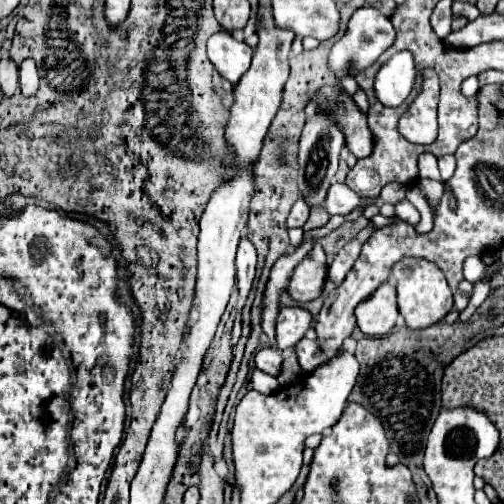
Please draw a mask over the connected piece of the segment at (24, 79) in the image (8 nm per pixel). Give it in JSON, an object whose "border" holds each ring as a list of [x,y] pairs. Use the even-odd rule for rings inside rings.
{"border":[[[32,59],[20,63],[20,91],[24,95],[34,95],[38,91],[38,69]]]}

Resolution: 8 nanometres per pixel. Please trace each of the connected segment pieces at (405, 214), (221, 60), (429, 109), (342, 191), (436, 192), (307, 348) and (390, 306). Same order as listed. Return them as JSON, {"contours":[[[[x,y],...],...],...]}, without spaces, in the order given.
{"contours":[[[[408,199],[398,201],[394,207],[396,207],[396,217],[400,217],[402,221],[408,221],[408,223],[412,223],[412,225],[416,225],[416,223],[420,221],[418,209],[416,209]]],[[[220,29],[208,39],[208,57],[222,77],[230,83],[238,83],[242,73],[250,67],[254,49],[244,41],[238,41],[232,33]]],[[[424,71],[424,89],[398,121],[398,129],[404,138],[414,144],[428,145],[436,140],[436,105],[438,105],[438,77],[432,71]]],[[[332,183],[328,189],[328,197],[326,197],[326,209],[330,215],[346,215],[356,207],[366,207],[370,203],[360,203],[358,195],[348,189],[346,183]]],[[[420,179],[418,187],[420,187],[420,189],[422,189],[422,193],[426,195],[428,203],[430,203],[430,205],[436,205],[436,203],[440,201],[440,197],[442,197],[444,183],[440,183],[440,181],[434,181],[434,179]]],[[[302,337],[296,347],[294,347],[296,355],[298,355],[298,363],[304,371],[304,375],[308,375],[312,369],[316,369],[320,363],[328,361],[328,357],[324,353],[320,353],[318,349],[318,343],[316,341],[310,341],[308,337]]],[[[388,281],[356,307],[358,329],[370,337],[386,335],[396,325],[396,319],[398,319],[396,287]]]]}

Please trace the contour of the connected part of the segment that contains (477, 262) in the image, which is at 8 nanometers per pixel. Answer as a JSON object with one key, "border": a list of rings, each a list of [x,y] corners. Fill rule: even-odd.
{"border":[[[468,257],[466,263],[464,263],[464,279],[470,281],[470,283],[476,283],[480,281],[486,273],[484,273],[484,263],[480,257]]]}

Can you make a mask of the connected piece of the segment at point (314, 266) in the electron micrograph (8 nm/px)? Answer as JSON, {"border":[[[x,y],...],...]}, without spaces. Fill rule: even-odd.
{"border":[[[316,243],[314,249],[294,269],[288,283],[288,295],[298,303],[320,297],[326,281],[326,269],[326,253],[322,245]]]}

